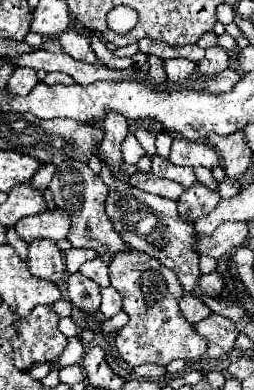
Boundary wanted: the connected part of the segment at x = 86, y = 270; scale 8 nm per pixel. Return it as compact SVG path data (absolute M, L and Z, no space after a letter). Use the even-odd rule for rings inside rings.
M94 258L90 262L84 262L80 266L80 272L84 276L88 276L90 280L94 280L96 284L100 284L100 286L108 286L110 284L110 280L108 280L108 264L102 262L100 258Z

